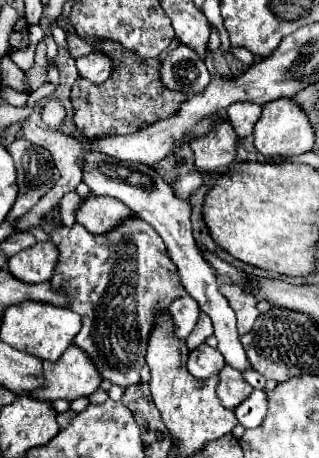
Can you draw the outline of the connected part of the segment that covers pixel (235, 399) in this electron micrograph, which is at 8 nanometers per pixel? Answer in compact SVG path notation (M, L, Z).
M224 366L220 370L220 384L218 384L218 390L216 392L220 396L220 402L224 402L226 408L234 410L236 406L240 406L252 394L252 390L254 388L234 368Z

